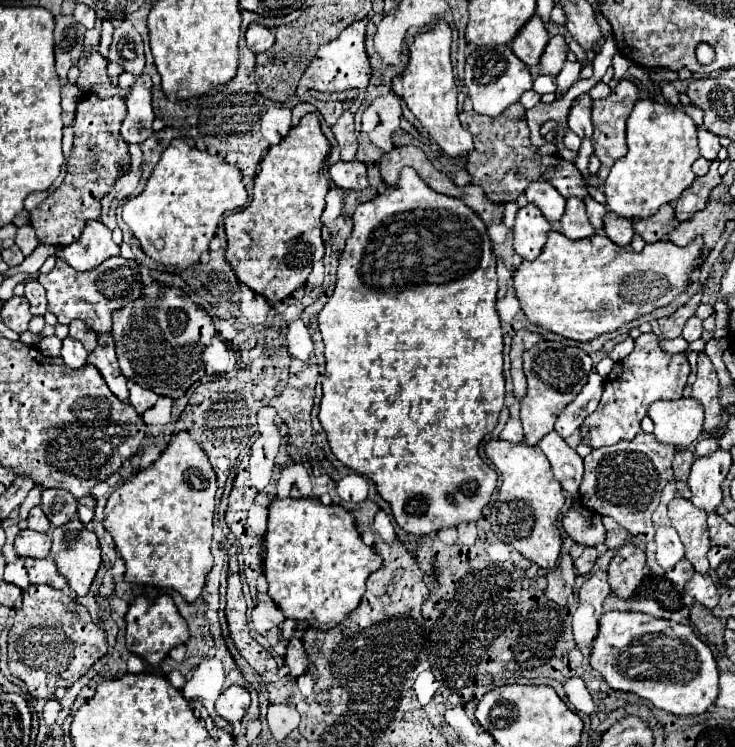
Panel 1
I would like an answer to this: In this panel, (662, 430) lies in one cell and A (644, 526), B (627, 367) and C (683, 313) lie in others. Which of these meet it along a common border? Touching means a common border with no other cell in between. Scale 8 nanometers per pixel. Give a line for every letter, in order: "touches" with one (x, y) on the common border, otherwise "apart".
A: touches (663, 442)
B: touches (662, 400)
C: apart

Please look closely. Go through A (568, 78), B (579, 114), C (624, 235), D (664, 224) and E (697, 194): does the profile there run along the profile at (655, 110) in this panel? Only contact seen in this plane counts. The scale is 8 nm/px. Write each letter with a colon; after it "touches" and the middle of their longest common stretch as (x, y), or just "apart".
A: apart
B: apart
C: touches (619, 215)
D: touches (655, 212)
E: touches (684, 189)

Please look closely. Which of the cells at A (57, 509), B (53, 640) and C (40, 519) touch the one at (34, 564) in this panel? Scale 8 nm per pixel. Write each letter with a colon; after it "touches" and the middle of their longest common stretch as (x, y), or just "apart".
A: apart
B: touches (47, 585)
C: apart

